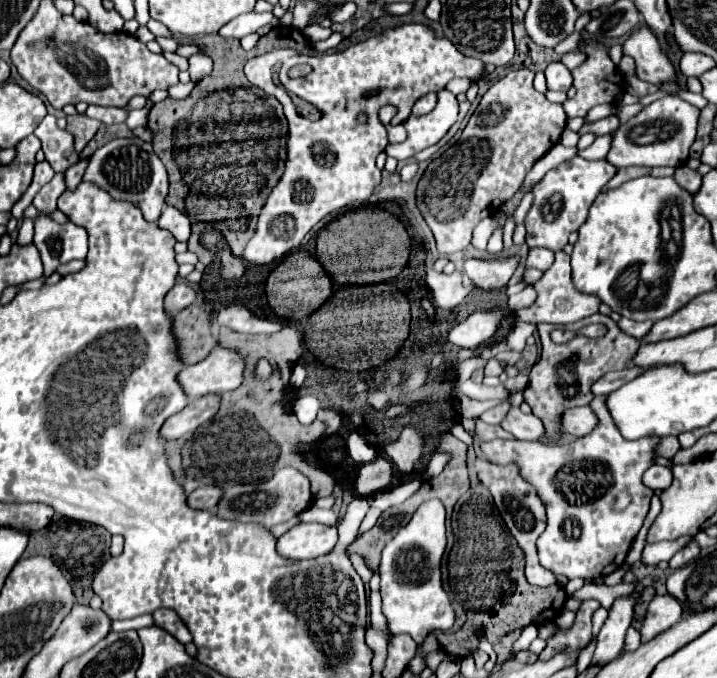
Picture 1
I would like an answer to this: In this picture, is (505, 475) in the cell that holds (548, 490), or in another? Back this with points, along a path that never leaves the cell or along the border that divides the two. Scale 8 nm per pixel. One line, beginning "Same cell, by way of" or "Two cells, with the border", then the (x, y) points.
Two cells, with the border (481, 455), (494, 465), (515, 465), (519, 469), (520, 475), (529, 484), (534, 485), (539, 500), (542, 500), (546, 510), (545, 530)

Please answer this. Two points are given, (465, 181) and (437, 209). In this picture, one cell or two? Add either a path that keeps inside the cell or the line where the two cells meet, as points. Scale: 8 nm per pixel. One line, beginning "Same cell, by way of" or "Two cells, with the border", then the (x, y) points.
Same cell, by way of (452, 205), (437, 208)

